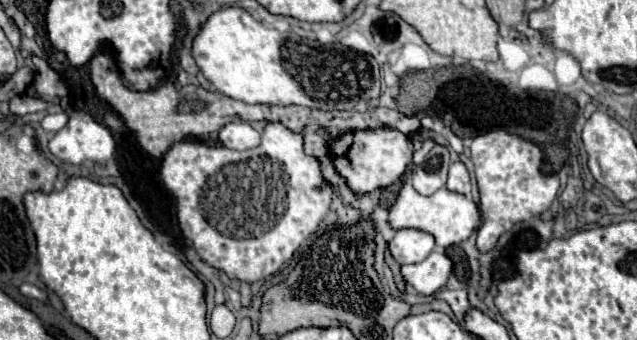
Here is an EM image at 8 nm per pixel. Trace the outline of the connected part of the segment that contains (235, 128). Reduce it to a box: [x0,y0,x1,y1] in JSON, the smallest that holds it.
[218,121,260,151]

